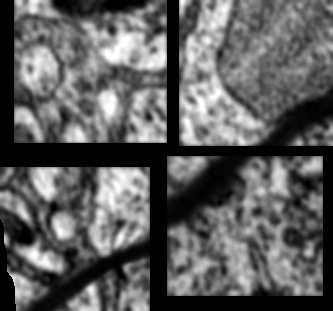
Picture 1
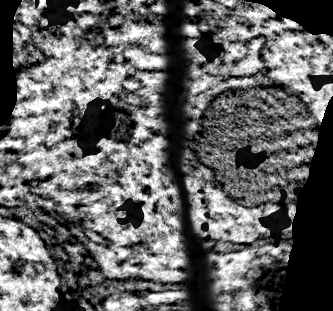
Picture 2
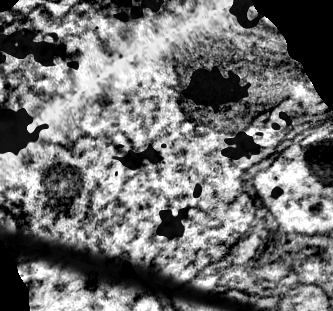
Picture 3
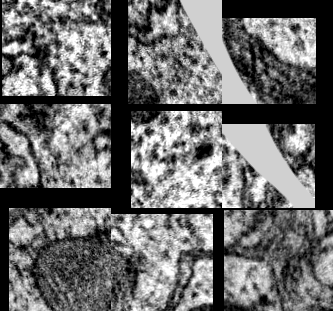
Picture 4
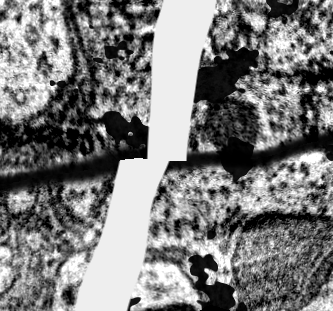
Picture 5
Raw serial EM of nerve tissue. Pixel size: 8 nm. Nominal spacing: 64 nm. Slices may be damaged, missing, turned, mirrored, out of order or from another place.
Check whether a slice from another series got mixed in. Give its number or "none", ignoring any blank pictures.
none

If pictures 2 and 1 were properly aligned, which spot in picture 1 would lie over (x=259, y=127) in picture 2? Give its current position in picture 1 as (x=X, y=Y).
(x=303, y=54)

